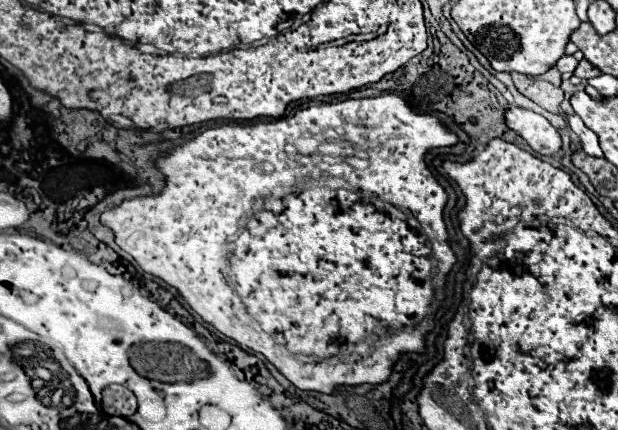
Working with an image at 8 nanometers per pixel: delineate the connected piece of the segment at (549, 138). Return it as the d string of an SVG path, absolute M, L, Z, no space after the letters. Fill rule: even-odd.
M508 104L504 112L504 122L516 134L520 134L528 146L544 156L558 156L560 158L560 134L558 130L540 114L520 108L516 104Z

